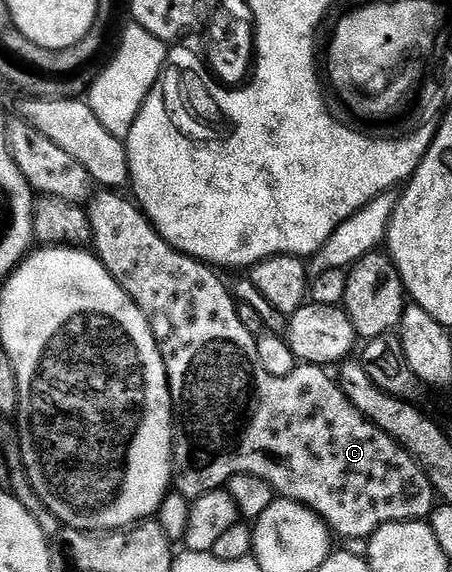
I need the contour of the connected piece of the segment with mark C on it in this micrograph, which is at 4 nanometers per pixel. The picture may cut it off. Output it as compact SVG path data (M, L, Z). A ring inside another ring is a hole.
M98 190L90 197L85 205L84 211L90 223L90 235L92 237L92 248L102 265L105 266L116 278L116 282L136 302L141 312L146 313L146 320L150 324L152 334L158 343L160 354L166 363L166 373L170 383L170 407L172 409L172 423L174 426L174 475L172 484L176 491L185 496L187 500L195 500L205 492L217 492L226 486L234 475L254 475L265 480L274 489L279 497L287 500L296 500L301 504L307 504L320 519L326 523L327 528L335 537L347 536L350 540L365 541L371 533L388 522L400 520L426 520L436 507L436 493L434 483L428 478L428 474L418 464L418 459L403 448L397 440L393 440L384 430L375 426L373 420L367 420L362 411L346 395L343 385L337 379L329 376L325 367L299 363L287 376L273 376L264 370L264 362L260 362L258 353L258 341L255 333L240 322L238 304L232 295L231 289L226 289L226 284L217 276L209 264L203 264L200 260L193 260L191 256L185 256L183 252L176 251L160 233L150 224L141 208L129 195L118 190Z

